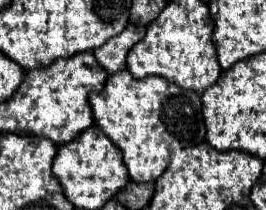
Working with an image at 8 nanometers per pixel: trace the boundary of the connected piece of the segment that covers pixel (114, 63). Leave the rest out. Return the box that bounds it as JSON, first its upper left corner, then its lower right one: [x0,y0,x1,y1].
[95,25,145,73]

